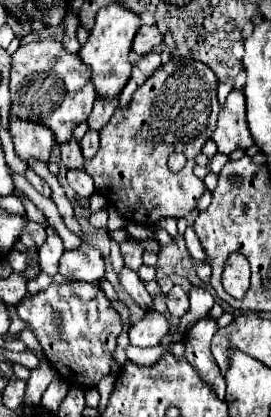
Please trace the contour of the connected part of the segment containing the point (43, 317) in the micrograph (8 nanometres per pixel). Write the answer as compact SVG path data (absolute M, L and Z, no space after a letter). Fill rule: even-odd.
M52 283L48 291L26 295L18 303L16 311L38 337L46 359L68 383L78 387L94 387L104 375L110 373L112 353L116 349L116 337L122 331L122 321L96 283ZM52 311L60 311L60 325L54 323Z

